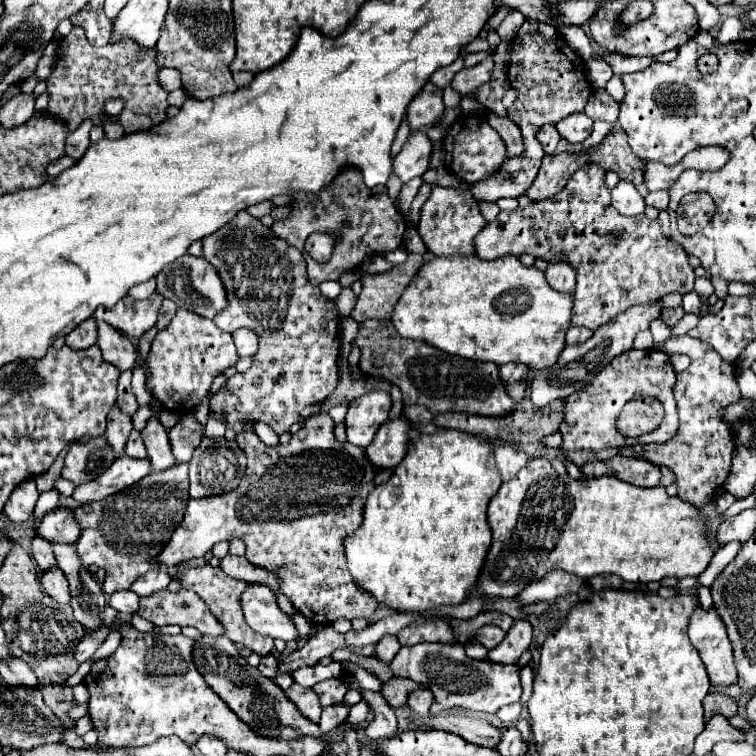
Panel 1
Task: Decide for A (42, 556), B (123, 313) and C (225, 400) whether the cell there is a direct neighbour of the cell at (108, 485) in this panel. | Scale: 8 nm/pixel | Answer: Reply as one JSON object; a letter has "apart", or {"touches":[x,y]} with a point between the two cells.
{"A":"apart","B":"apart","C":"apart"}

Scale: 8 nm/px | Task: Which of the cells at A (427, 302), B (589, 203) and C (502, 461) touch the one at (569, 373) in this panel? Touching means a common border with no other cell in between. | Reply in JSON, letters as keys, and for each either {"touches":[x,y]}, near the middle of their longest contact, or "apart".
{"A":{"touches":[553,363]},"B":{"touches":[625,311]},"C":"apart"}

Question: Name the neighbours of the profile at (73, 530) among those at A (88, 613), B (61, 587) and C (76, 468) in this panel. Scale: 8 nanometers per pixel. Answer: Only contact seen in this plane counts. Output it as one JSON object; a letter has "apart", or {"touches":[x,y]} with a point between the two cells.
{"A":{"touches":[62,542]},"B":"apart","C":"apart"}

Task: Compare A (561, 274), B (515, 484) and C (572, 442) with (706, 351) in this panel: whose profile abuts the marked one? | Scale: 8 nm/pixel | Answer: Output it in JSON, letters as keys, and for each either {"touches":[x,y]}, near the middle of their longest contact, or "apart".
{"A":"apart","B":{"touches":[687,501]},"C":{"touches":[665,441]}}

